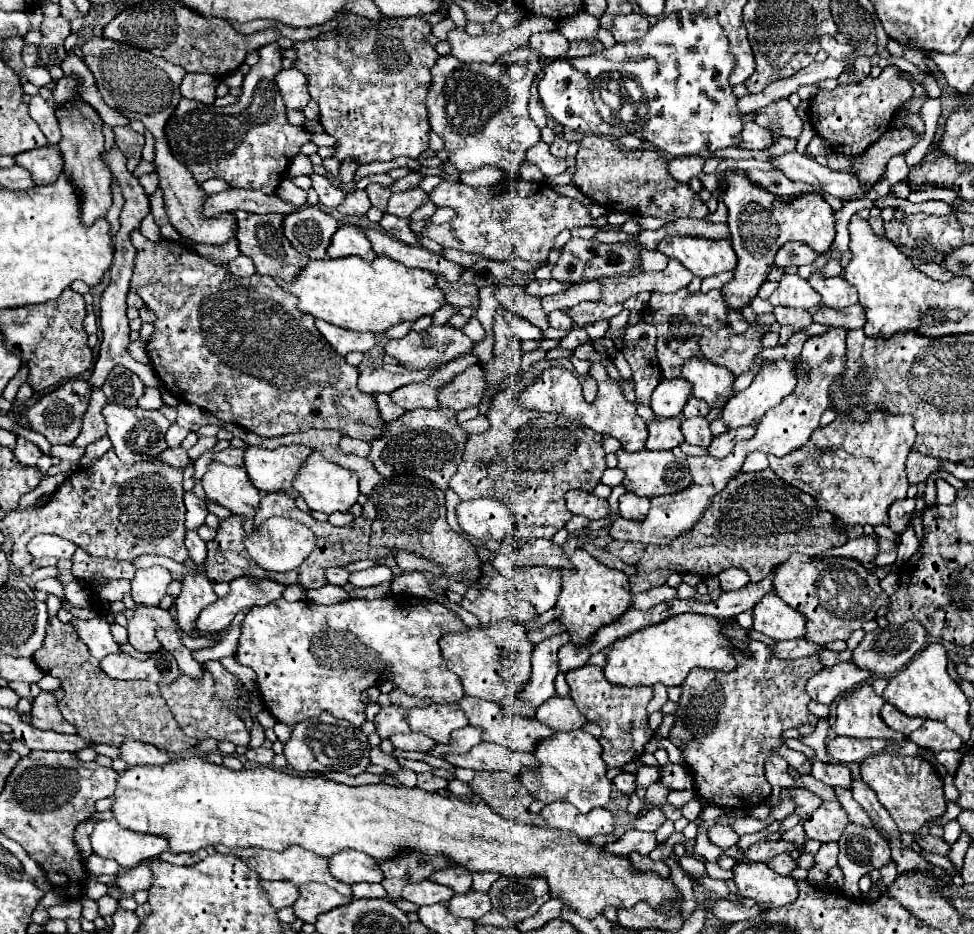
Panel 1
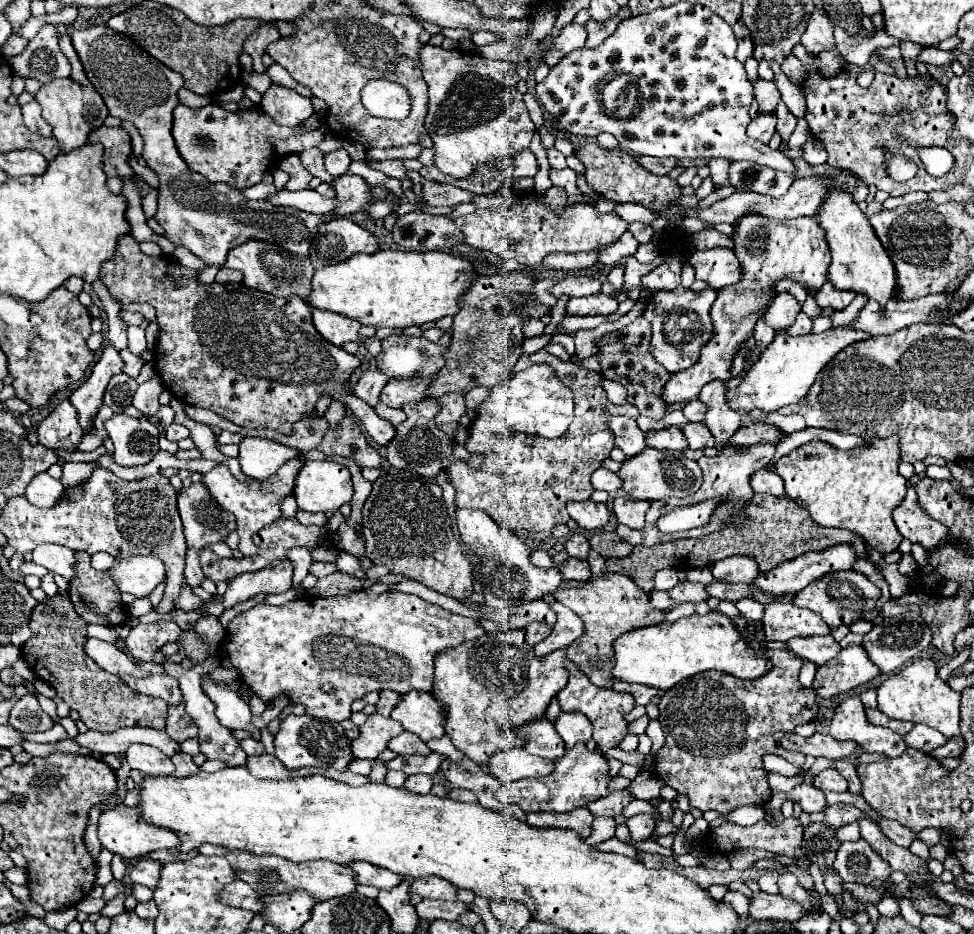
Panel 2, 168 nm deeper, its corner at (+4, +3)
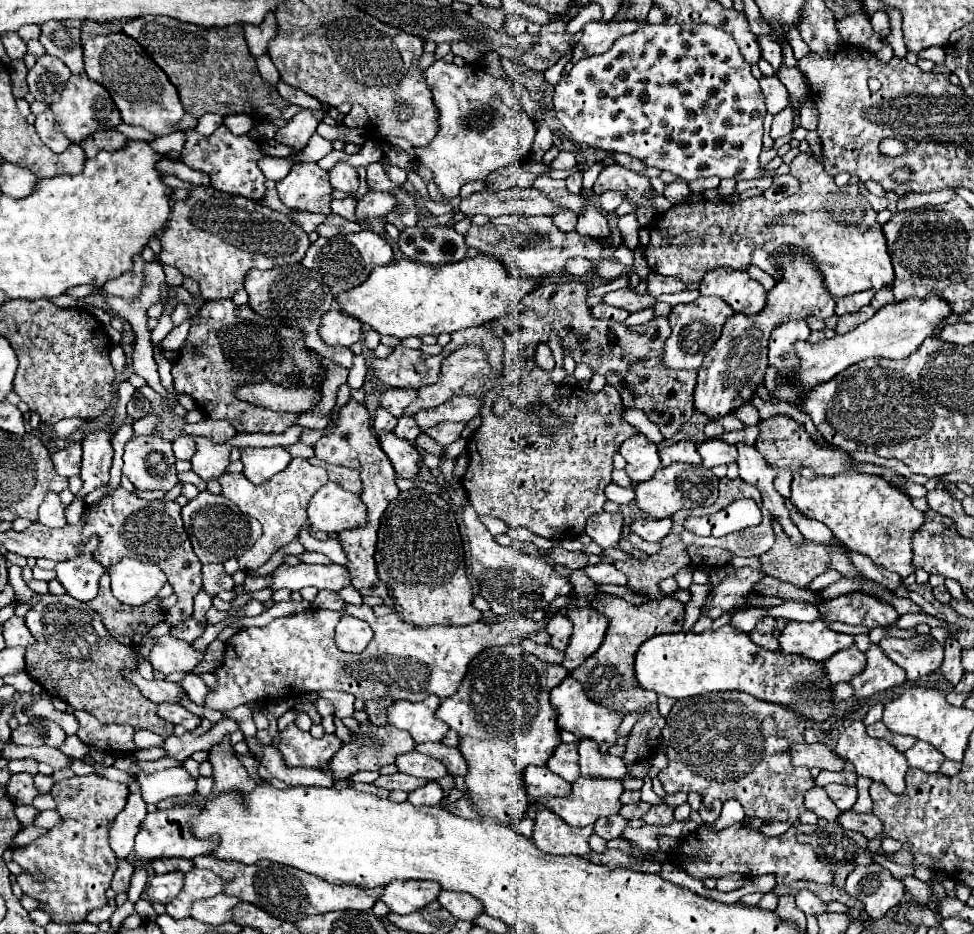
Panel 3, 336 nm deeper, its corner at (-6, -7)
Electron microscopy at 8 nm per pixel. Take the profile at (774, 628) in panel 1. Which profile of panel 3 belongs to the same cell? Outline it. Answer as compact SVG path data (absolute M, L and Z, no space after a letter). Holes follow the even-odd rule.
M790 621L778 641L782 653L796 653L814 661L830 659L830 655L854 645L852 635L836 633L824 621Z

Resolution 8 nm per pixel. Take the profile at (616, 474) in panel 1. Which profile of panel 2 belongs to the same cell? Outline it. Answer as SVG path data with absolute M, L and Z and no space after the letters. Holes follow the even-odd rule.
M600 467L600 469L596 469L592 473L592 485L594 485L594 489L602 489L602 491L608 491L608 493L614 493L614 491L620 489L622 481L620 481L620 477L616 473Z

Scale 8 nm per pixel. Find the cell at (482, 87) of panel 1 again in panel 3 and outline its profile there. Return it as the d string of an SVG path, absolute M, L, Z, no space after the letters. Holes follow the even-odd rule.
M442 59L424 71L424 79L432 93L440 127L426 147L414 147L414 155L418 163L432 169L434 183L446 199L456 197L462 185L530 157L536 127L512 93L512 87L520 87L516 81L492 77L480 67L456 67Z

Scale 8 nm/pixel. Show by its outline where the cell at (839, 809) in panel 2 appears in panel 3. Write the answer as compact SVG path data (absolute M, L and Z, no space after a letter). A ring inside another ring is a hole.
M854 811L840 813L838 823L850 831L864 833L864 837L868 839L874 839L882 831L882 823L874 813L854 813Z

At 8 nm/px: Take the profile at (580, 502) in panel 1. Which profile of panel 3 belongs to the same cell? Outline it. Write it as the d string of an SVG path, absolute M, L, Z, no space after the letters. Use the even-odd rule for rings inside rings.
M598 513L588 519L586 535L602 549L616 547L622 535L622 525L624 525L622 513Z

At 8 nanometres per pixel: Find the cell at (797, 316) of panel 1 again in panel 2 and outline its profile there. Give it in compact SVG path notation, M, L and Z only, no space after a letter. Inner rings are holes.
M800 313L798 317L796 317L796 321L788 327L788 329L780 329L780 331L776 331L776 333L788 333L788 335L806 335L806 333L810 333L810 329L812 329L812 319L806 315L806 313Z

